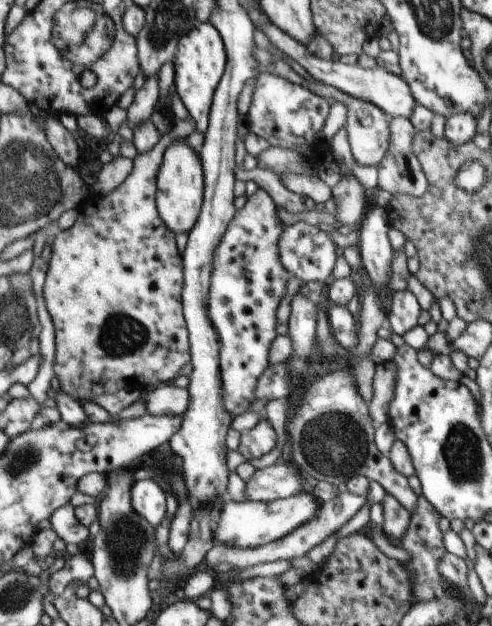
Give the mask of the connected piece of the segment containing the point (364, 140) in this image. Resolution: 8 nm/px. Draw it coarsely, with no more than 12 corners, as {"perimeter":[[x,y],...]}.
{"perimeter":[[307,80],[307,90],[344,105],[353,160],[373,166],[389,145],[388,116],[377,106]]}

